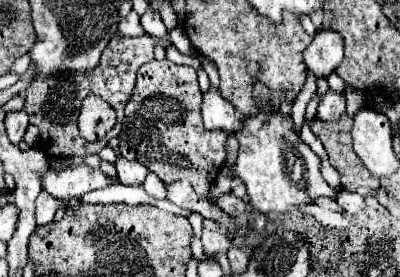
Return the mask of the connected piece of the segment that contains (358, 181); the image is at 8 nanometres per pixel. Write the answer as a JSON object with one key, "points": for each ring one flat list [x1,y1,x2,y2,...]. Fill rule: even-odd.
{"points":[[343,113,341,119,327,121,327,123,329,125,319,125,319,129,317,129,317,125,313,125,313,133,323,141,331,165,341,175,343,187,349,191,357,191,361,187,367,187,373,191,379,189,379,179,373,177,363,167,361,159,353,151,351,137,349,137,349,129,353,125,351,117,347,113]]}

